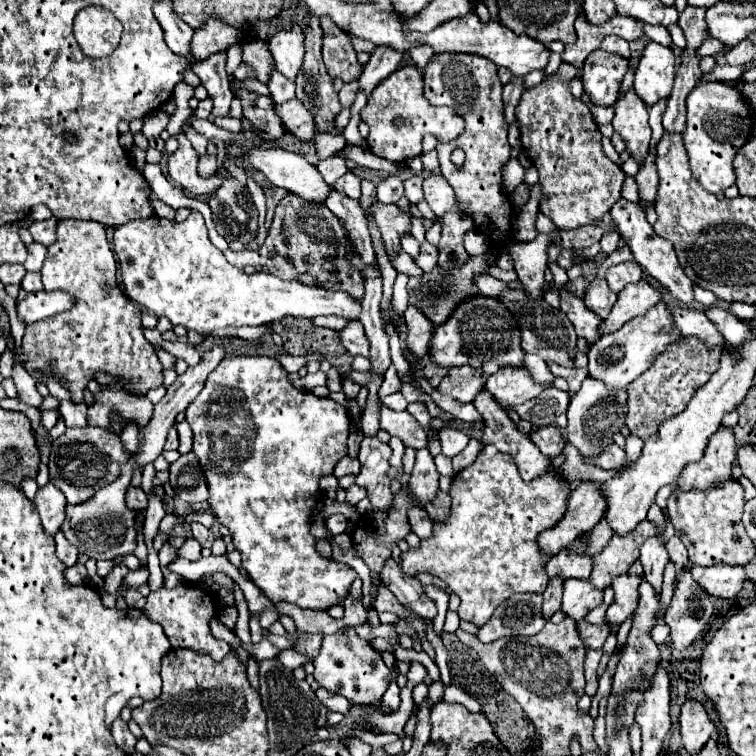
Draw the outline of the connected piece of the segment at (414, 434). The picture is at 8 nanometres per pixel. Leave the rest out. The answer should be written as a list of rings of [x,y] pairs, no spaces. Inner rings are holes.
[[[378,399],[380,407],[380,429],[386,429],[390,435],[396,435],[404,441],[404,445],[410,445],[414,449],[428,447],[428,437],[424,429],[418,425],[418,421],[408,411],[394,411]]]

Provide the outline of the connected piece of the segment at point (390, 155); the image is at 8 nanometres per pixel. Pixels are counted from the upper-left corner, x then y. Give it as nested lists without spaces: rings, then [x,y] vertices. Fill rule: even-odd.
[[[406,65],[396,69],[378,85],[378,89],[372,91],[372,97],[362,109],[362,119],[370,125],[370,135],[366,141],[374,155],[402,163],[420,155],[424,135],[434,135],[438,141],[452,141],[464,131],[464,121],[460,121],[460,115],[456,115],[454,109],[430,105],[424,99],[422,89],[422,71],[414,65]]]

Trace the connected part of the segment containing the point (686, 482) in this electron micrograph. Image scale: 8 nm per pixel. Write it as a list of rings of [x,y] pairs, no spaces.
[[[720,427],[720,433],[710,437],[706,453],[702,461],[688,465],[678,479],[678,489],[694,491],[694,489],[712,489],[712,485],[720,485],[722,481],[732,479],[732,463],[736,459],[736,441],[734,433],[728,427]]]

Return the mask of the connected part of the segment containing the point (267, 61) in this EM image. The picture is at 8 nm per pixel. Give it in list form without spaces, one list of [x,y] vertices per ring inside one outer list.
[[[256,39],[256,41],[252,41],[252,45],[242,45],[242,51],[244,51],[242,59],[246,63],[250,63],[254,67],[254,71],[256,71],[258,79],[262,83],[266,83],[268,75],[272,71],[272,55],[270,55],[268,47],[264,45],[264,41]]]

